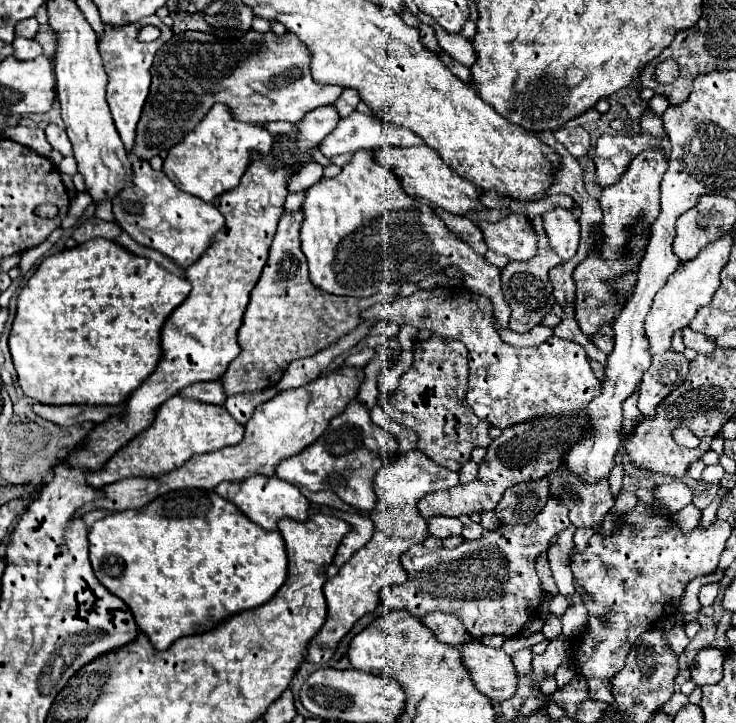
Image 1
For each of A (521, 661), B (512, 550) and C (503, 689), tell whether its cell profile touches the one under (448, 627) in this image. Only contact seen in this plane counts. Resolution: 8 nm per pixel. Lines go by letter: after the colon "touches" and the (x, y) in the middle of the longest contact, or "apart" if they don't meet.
A: apart
B: touches (454, 615)
C: touches (466, 642)

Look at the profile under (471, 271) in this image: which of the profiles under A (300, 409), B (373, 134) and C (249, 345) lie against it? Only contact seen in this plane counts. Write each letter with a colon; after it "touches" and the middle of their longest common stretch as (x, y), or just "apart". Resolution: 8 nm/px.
A: apart
B: touches (362, 148)
C: touches (308, 272)

